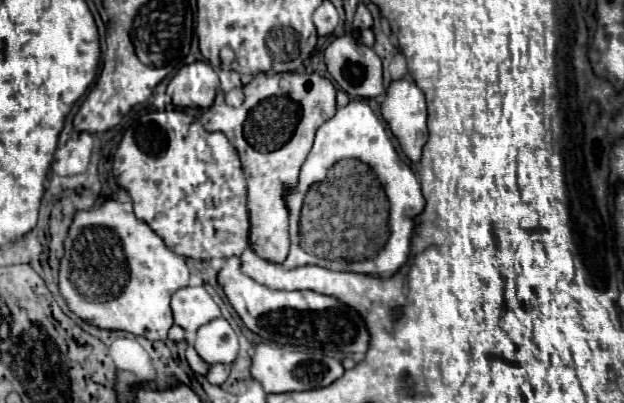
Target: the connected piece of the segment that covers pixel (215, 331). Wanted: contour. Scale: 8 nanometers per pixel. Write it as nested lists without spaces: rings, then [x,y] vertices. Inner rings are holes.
[[[217,317],[209,321],[207,325],[199,327],[195,349],[211,365],[233,363],[237,357],[239,343],[237,343],[237,335],[231,329],[231,325],[223,317]]]

